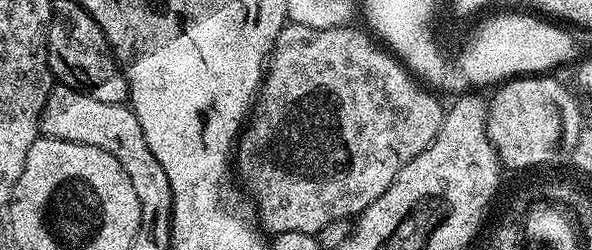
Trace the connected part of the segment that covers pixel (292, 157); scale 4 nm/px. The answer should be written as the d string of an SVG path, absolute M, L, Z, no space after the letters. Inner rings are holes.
M289 23L278 34L276 46L272 55L266 61L264 79L260 82L260 91L252 105L252 111L238 137L238 148L244 151L244 184L256 203L256 216L260 219L262 227L268 234L278 232L311 232L313 234L322 230L322 226L335 220L348 220L359 217L375 200L382 198L394 182L394 178L422 150L434 142L438 130L444 121L445 105L440 105L435 95L428 88L421 86L410 75L408 69L400 63L391 51L383 47L376 48L377 41L367 31L359 32L356 26L331 28L330 30L314 30L310 26Z

